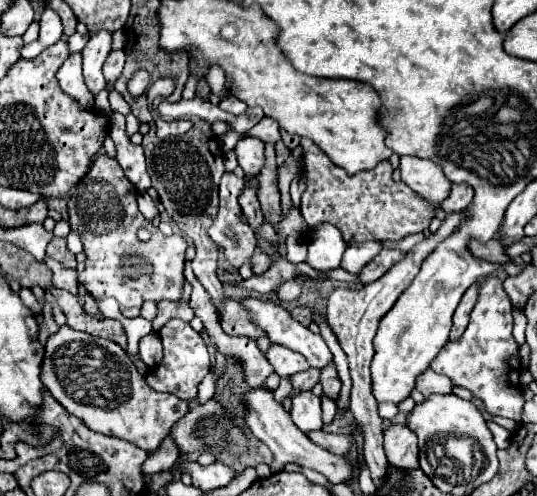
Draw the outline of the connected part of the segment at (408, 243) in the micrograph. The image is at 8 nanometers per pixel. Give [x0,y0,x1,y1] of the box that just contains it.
[383,232,425,252]

